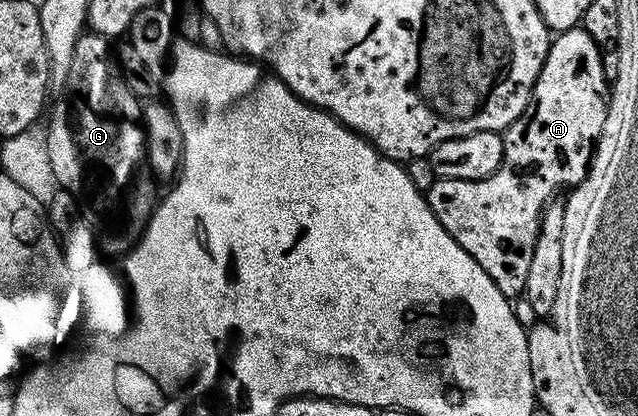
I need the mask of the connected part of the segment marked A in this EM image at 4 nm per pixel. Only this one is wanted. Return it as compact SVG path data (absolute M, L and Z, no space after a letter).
M564 28L561 34L551 39L548 55L542 64L542 72L538 76L538 80L532 89L530 100L526 104L526 108L522 112L522 116L518 116L508 125L507 130L503 131L504 139L504 159L502 164L488 178L483 178L477 182L470 180L450 180L449 178L437 178L436 183L426 191L428 207L434 212L436 219L442 224L442 228L446 228L446 232L450 236L454 236L454 240L466 252L470 252L470 256L474 256L474 260L478 260L478 264L487 274L492 277L494 284L498 284L498 288L510 300L516 300L523 295L526 288L526 276L530 272L530 256L534 256L534 244L540 235L540 220L544 213L545 206L553 201L555 190L565 188L573 188L579 185L585 177L590 174L590 163L594 158L594 143L604 132L606 124L606 116L608 115L608 99L610 93L610 78L604 75L604 58L600 55L602 50L601 43L595 42L590 35L582 28Z

